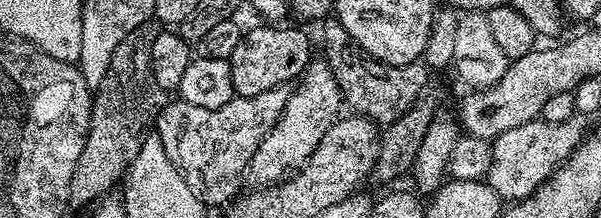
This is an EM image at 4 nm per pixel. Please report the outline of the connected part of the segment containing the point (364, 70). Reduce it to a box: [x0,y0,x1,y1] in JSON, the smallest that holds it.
[321,17,431,124]

